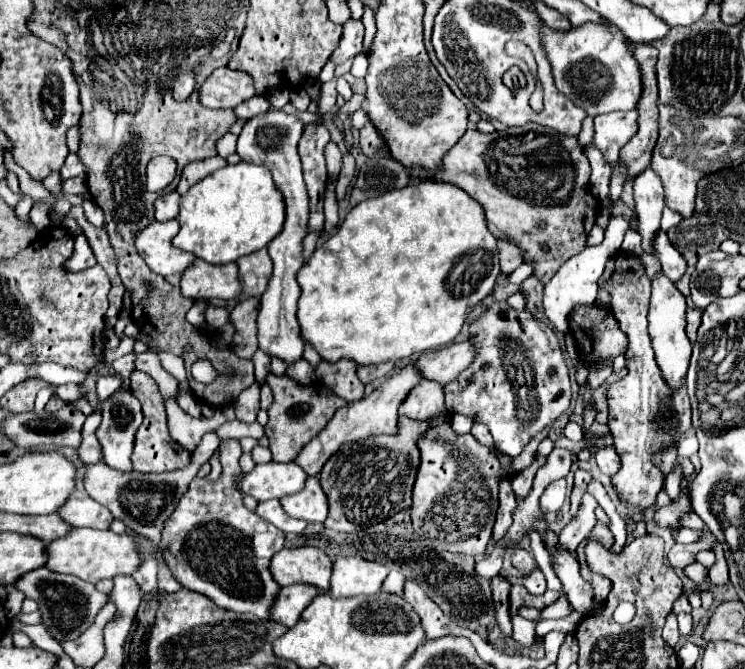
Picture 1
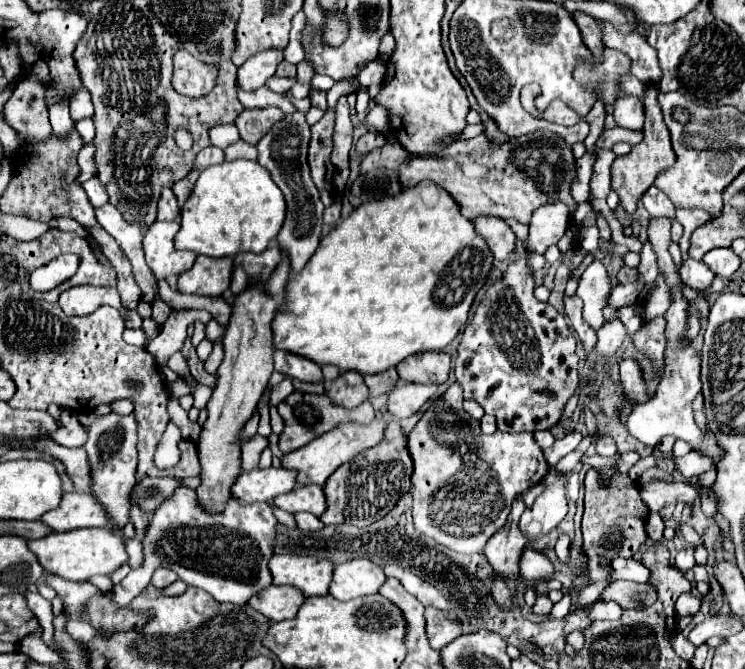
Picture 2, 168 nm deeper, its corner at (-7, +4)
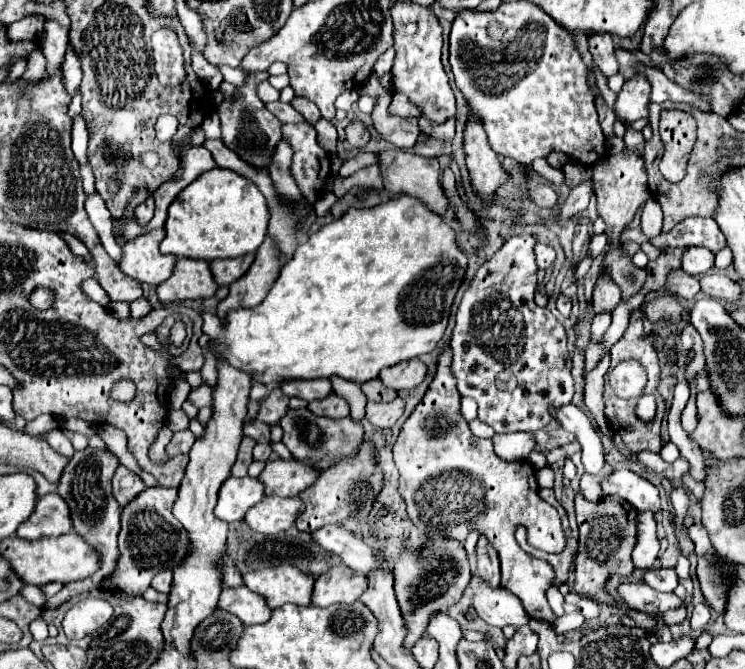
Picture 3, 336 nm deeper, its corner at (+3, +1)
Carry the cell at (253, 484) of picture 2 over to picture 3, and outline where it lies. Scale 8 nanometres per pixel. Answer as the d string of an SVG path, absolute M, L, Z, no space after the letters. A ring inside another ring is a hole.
M230 476L218 494L218 504L214 514L224 522L236 522L246 516L246 512L264 498L264 484L260 478L236 478Z

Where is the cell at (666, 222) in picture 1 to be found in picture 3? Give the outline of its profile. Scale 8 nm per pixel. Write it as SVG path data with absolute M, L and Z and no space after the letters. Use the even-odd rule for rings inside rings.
M690 216L678 222L670 232L662 232L660 236L650 240L656 248L678 248L678 246L704 246L712 252L718 252L726 246L724 234L714 218L698 218Z

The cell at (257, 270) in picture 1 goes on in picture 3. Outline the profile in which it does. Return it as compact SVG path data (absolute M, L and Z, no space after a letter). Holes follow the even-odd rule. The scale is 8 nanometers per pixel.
M254 254L230 258L230 260L214 260L210 264L210 270L214 268L212 276L218 286L230 286L232 282L236 282L238 278L242 278L248 272L252 262L254 262Z

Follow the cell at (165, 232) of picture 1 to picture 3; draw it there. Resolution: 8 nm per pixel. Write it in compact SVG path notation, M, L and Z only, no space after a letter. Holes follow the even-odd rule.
M164 228L152 230L148 234L142 234L122 246L124 258L120 262L120 268L126 276L146 282L146 284L160 284L172 276L172 270L176 266L174 256L164 256L158 250L158 244L166 236Z

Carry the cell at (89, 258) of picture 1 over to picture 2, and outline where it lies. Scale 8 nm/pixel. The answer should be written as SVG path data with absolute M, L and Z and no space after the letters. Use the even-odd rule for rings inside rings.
M74 254L60 255L50 263L36 269L30 277L30 285L38 291L48 291L62 281L66 281L76 273L78 269L78 257Z

